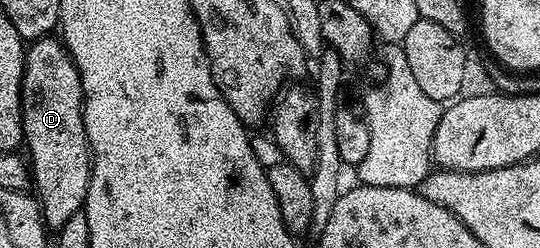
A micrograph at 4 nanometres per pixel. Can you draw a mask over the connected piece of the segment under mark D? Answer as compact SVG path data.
M49 35L27 46L20 84L20 116L24 123L23 144L26 149L28 145L34 197L39 202L44 224L49 230L59 231L66 227L70 215L83 210L92 178L92 149L84 126L82 79L63 40Z

